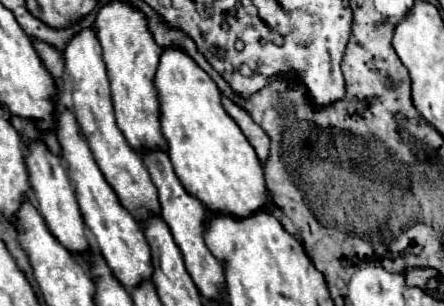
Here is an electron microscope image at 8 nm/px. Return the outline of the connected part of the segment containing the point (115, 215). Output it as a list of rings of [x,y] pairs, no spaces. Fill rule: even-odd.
[[[62,109],[58,117],[58,141],[64,151],[68,173],[72,181],[76,183],[76,197],[78,197],[84,223],[92,231],[106,265],[112,269],[112,275],[118,279],[120,285],[128,289],[134,289],[134,285],[142,285],[142,281],[152,281],[154,265],[150,261],[150,247],[144,237],[144,231],[138,225],[138,221],[120,205],[116,193],[110,189],[110,185],[102,177],[102,171],[98,169],[94,155],[90,153],[90,147],[86,145],[78,129],[76,117],[68,109]]]

